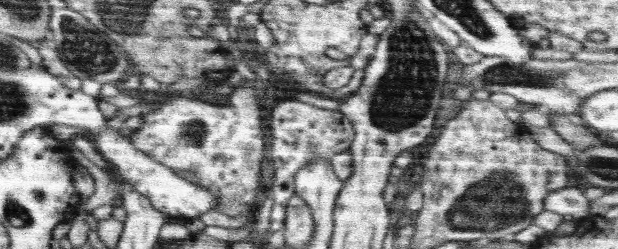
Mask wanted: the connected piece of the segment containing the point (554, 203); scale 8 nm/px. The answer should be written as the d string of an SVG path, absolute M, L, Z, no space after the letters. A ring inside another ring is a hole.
M564 188L547 195L544 200L546 212L556 212L556 214L570 215L577 223L586 217L590 217L590 201L582 194L578 188Z

